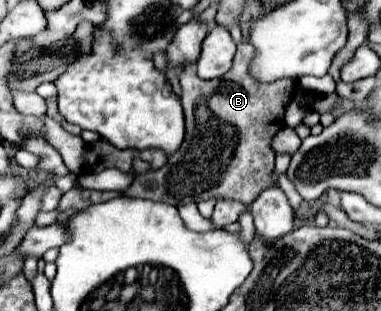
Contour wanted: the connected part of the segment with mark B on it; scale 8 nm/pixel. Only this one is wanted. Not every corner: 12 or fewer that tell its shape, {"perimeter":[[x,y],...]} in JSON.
{"perimeter":[[180,68],[182,148],[124,196],[252,204],[296,82]]}

